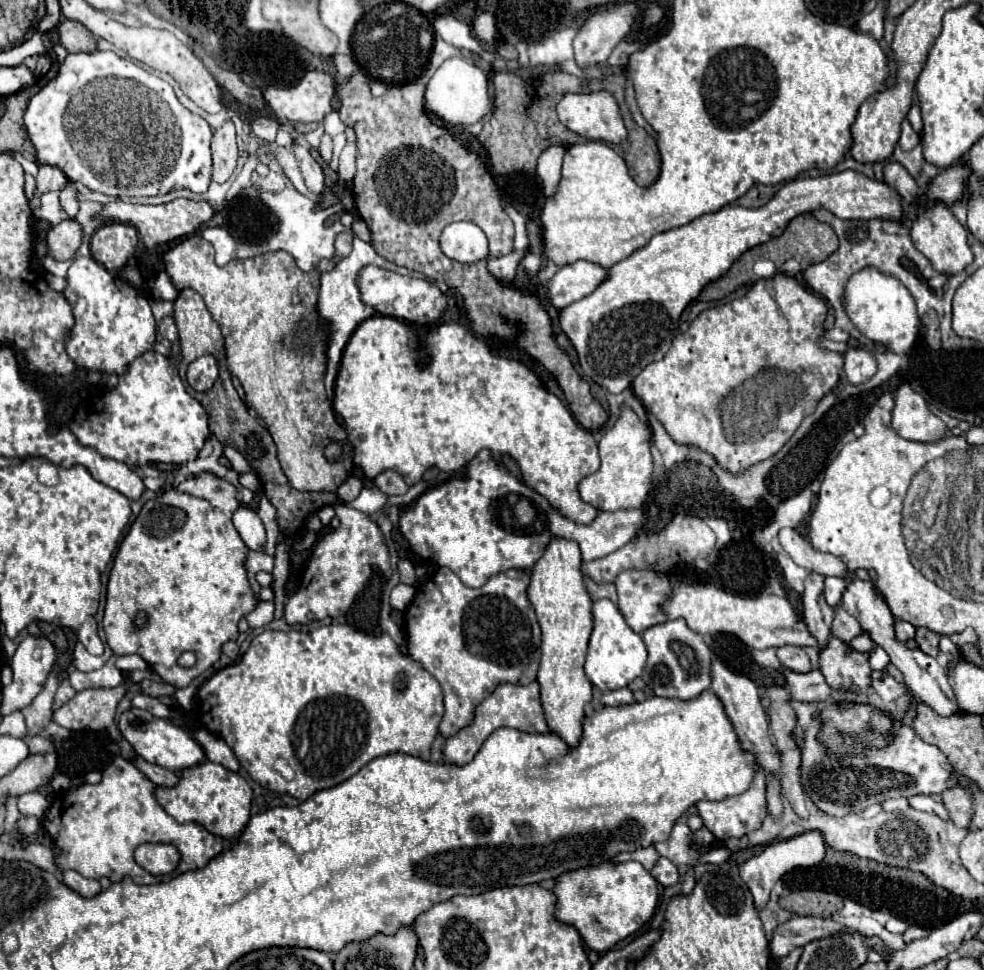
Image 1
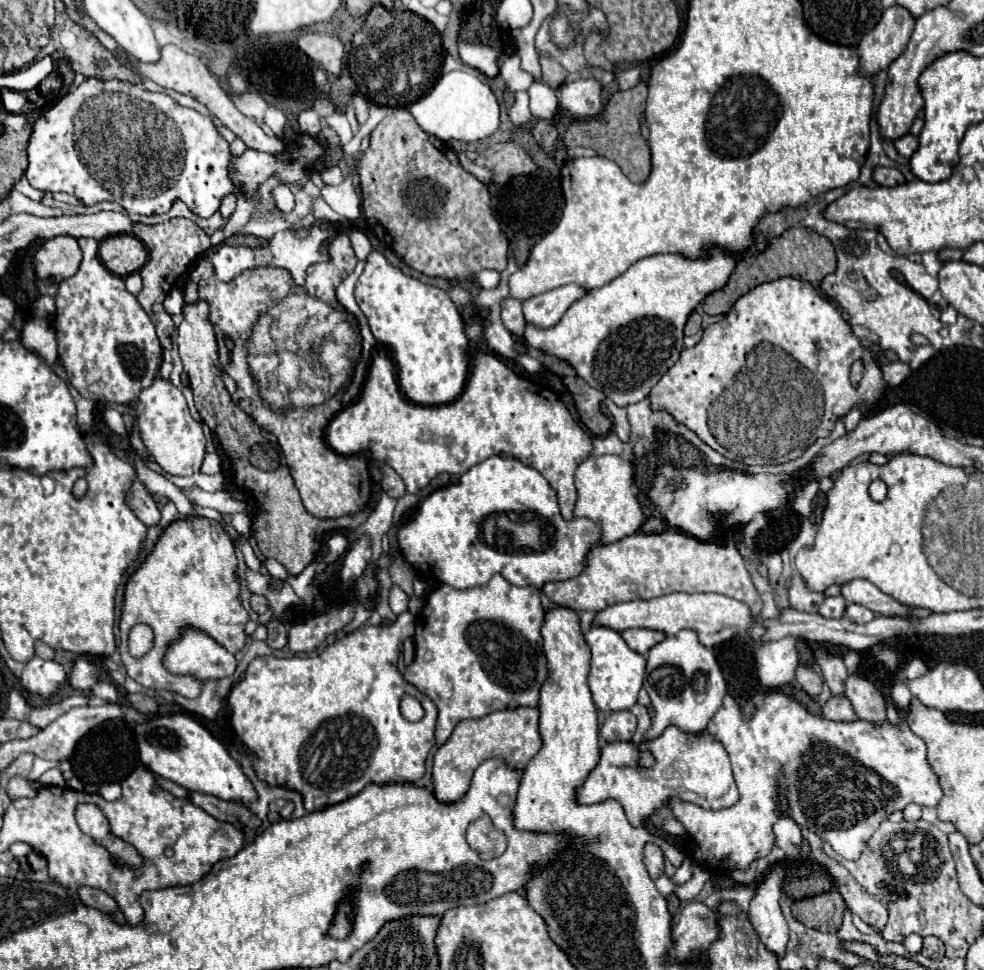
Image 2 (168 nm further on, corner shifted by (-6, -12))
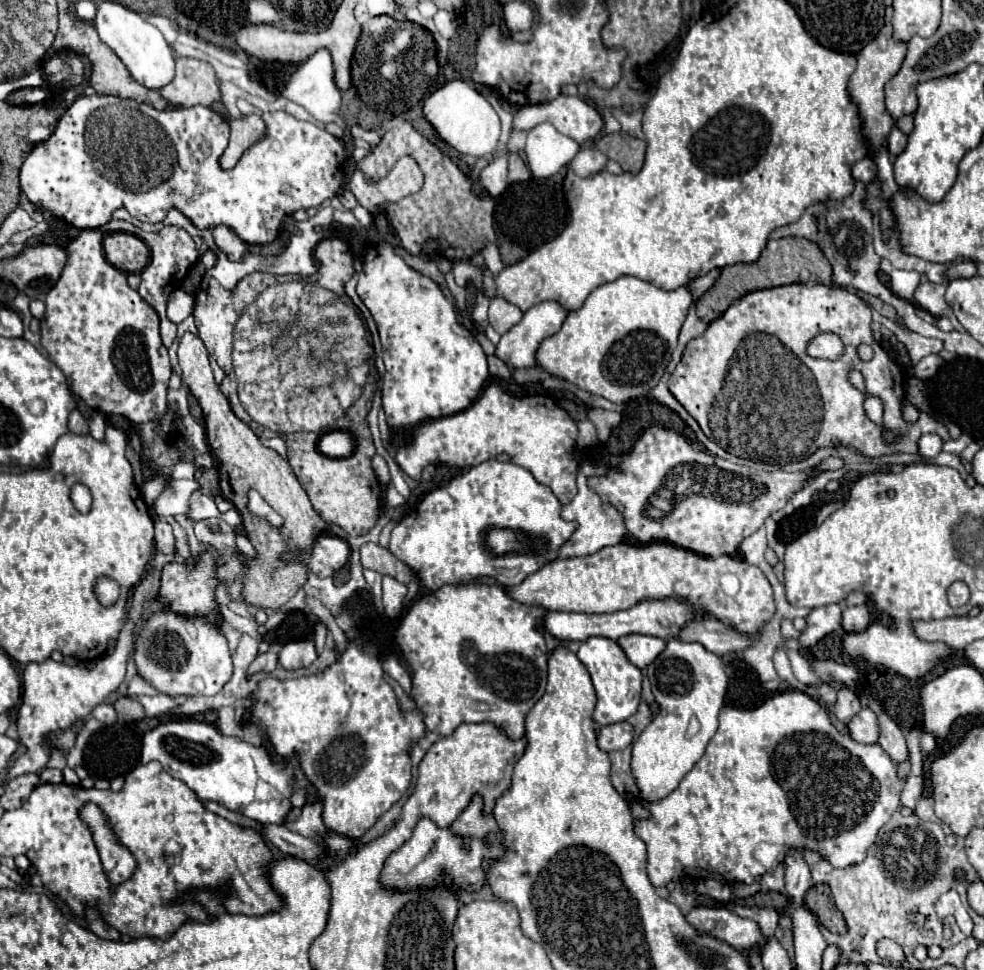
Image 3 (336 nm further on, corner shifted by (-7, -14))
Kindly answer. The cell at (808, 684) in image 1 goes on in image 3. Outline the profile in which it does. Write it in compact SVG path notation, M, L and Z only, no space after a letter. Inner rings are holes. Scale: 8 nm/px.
M867 707L853 715L847 723L849 735L859 743L875 743L877 741L877 715Z

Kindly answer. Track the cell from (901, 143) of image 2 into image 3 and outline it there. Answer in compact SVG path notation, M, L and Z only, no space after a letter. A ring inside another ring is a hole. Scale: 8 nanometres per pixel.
M893 127L891 133L889 133L887 143L889 143L889 153L891 155L899 155L907 147L907 135L899 127Z

